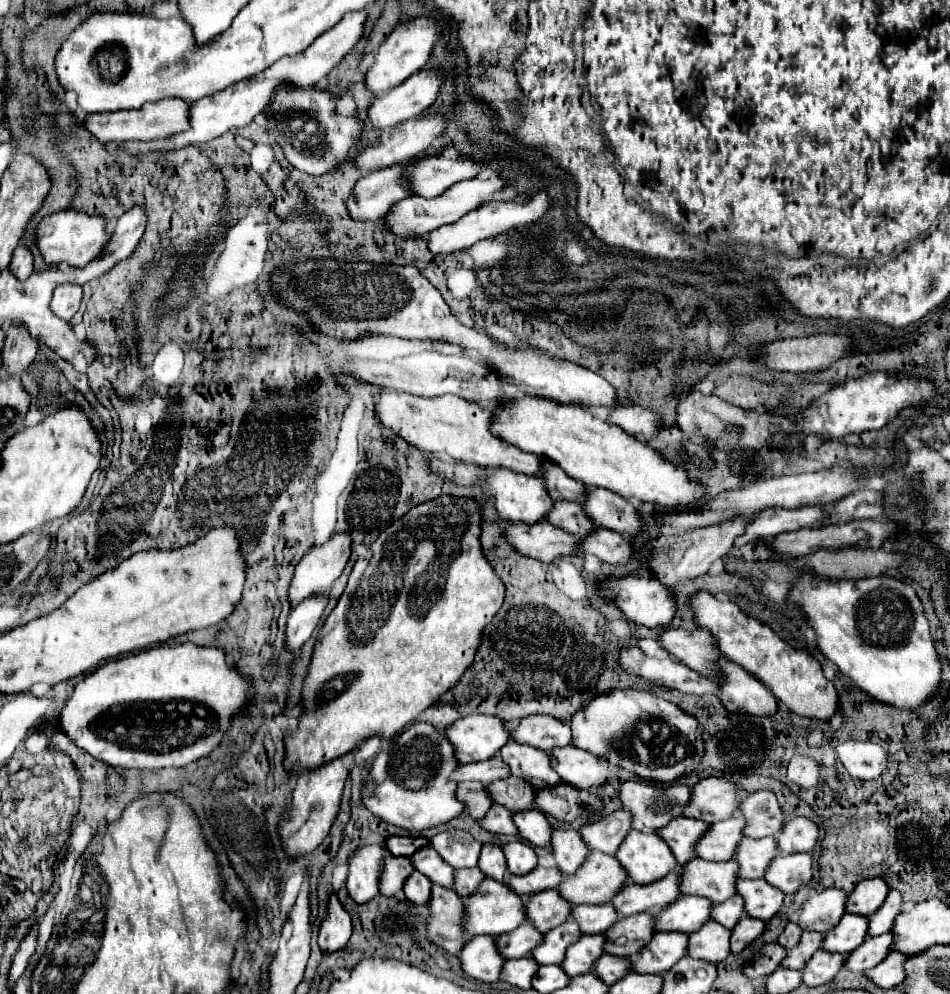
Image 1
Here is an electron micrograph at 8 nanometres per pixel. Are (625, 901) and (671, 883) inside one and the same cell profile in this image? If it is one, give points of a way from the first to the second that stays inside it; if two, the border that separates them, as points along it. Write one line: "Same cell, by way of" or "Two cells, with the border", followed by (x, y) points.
Same cell, by way of (647, 890)

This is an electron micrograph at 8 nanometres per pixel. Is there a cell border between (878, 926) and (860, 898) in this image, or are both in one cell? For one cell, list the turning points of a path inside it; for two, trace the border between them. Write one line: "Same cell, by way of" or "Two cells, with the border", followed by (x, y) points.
Two cells, with the border (869, 917), (872, 916), (872, 914), (875, 914), (882, 907), (882, 904), (884, 904), (885, 897), (888, 897), (889, 891), (891, 889)

